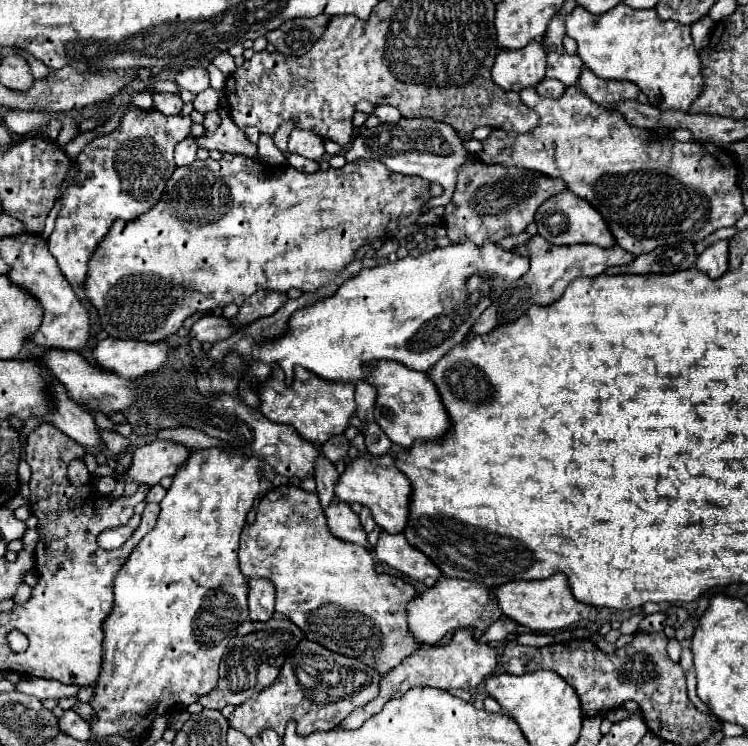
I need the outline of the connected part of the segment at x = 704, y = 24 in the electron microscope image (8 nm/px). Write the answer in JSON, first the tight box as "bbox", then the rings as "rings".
{"bbox":[691,15,713,51],"rings":[[[709,15],[691,23],[691,37],[693,37],[693,43],[695,43],[697,51],[701,51],[709,43],[711,29],[713,29],[713,19]]]}

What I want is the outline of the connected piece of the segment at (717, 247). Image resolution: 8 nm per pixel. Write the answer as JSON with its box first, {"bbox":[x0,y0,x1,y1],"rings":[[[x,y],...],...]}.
{"bbox":[697,239,727,279],"rings":[[[721,239],[707,247],[699,257],[697,257],[697,269],[703,271],[707,277],[717,279],[727,271],[727,239]]]}

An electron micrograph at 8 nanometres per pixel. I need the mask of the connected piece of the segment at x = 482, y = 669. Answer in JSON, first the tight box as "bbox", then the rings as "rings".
{"bbox":[335,629,497,729],"rings":[[[457,629],[453,641],[449,645],[443,647],[423,647],[419,649],[419,653],[413,653],[411,657],[407,657],[399,667],[391,669],[391,673],[383,675],[379,681],[379,695],[369,701],[367,705],[355,709],[349,717],[345,717],[335,729],[357,729],[361,727],[371,715],[379,713],[383,709],[383,705],[391,699],[403,697],[409,689],[425,685],[425,687],[437,687],[437,689],[465,689],[471,691],[477,685],[481,685],[485,681],[487,675],[491,675],[491,671],[497,665],[497,651],[493,647],[489,647],[487,643],[477,643],[477,639],[473,637],[473,629]]]}

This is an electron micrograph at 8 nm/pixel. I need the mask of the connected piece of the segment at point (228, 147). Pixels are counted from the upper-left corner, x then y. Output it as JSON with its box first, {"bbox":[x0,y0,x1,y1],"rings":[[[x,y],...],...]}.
{"bbox":[195,100,257,157],"rings":[[[220,100],[217,112],[221,116],[222,122],[219,129],[207,131],[205,135],[195,137],[195,143],[199,147],[205,147],[205,149],[219,149],[223,153],[229,151],[229,153],[255,157],[257,155],[257,145],[253,145],[237,125],[233,125],[233,121],[229,119],[223,104],[223,101]]]}

